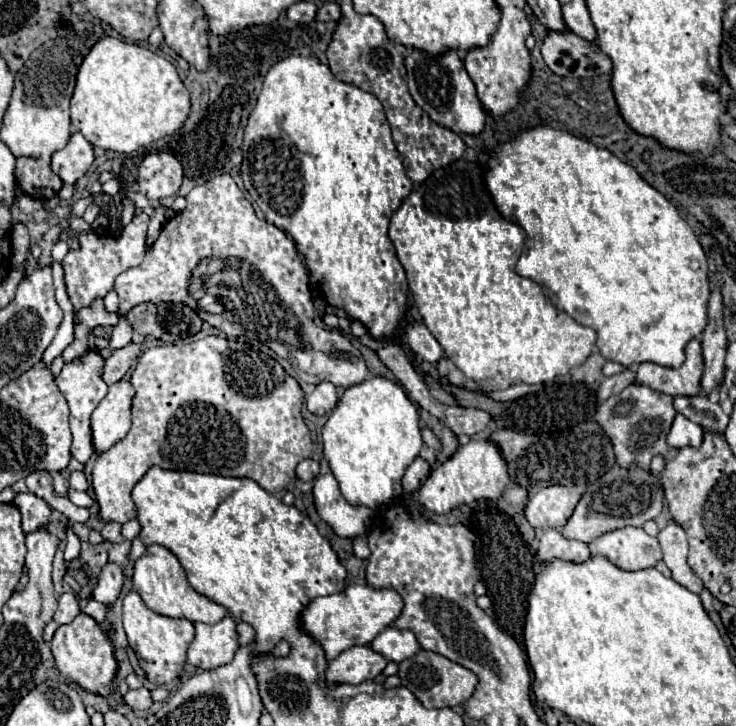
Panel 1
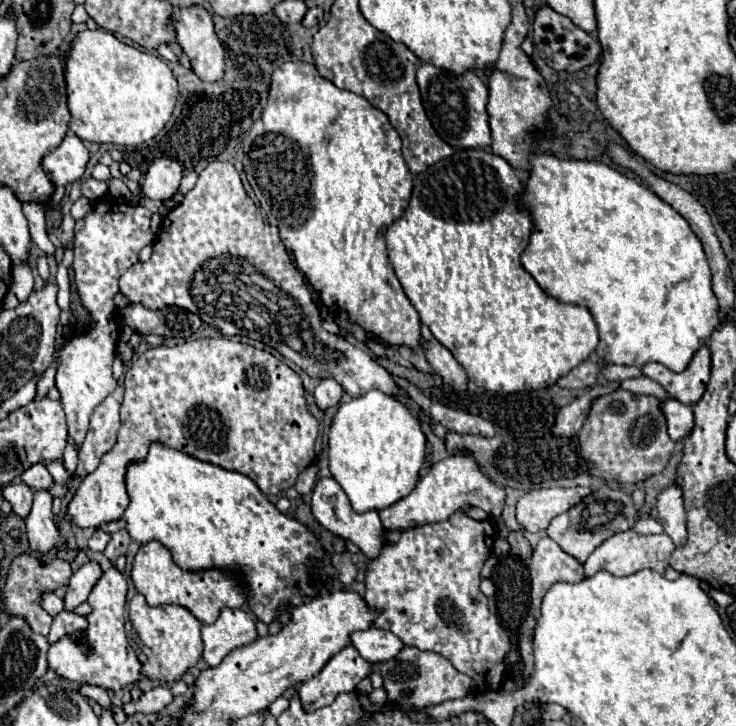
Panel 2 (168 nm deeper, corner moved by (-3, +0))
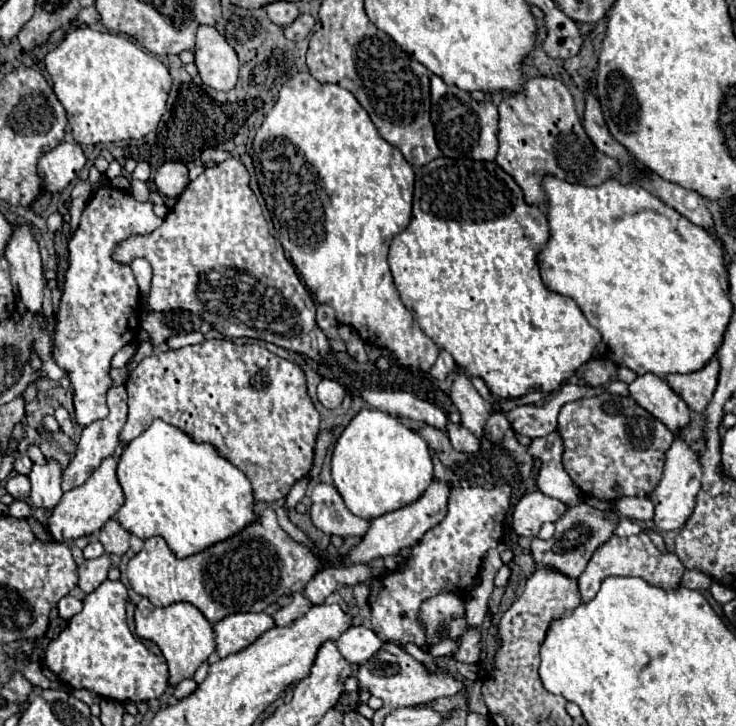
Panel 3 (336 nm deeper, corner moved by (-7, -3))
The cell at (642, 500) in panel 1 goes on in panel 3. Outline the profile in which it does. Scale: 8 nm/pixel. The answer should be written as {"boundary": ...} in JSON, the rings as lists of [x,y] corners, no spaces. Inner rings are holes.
{"boundary":[[[585,503],[569,507],[567,513],[555,521],[555,535],[549,541],[541,541],[537,537],[533,539],[533,543],[531,543],[533,559],[537,565],[553,565],[561,573],[577,579],[585,571],[595,549],[601,547],[607,539],[611,539],[615,535],[617,525],[619,525],[619,513],[615,509],[599,511]]]}

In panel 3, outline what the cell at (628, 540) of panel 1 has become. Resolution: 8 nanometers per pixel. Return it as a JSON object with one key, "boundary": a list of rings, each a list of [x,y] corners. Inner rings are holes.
{"boundary":[[[639,533],[639,535],[633,535],[633,537],[611,537],[609,541],[605,541],[593,553],[587,569],[579,575],[577,581],[579,581],[581,599],[591,601],[595,597],[595,593],[599,591],[599,585],[603,583],[603,579],[609,577],[609,575],[641,577],[641,579],[649,581],[651,585],[657,585],[657,587],[663,587],[663,589],[677,589],[683,573],[685,573],[685,567],[681,565],[681,561],[677,559],[675,553],[659,551],[655,547],[655,543],[649,539],[647,533]]]}

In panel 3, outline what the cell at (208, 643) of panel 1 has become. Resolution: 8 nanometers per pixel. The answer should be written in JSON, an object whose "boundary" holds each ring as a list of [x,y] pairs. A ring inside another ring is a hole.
{"boundary":[[[233,613],[213,625],[217,653],[225,659],[251,645],[261,633],[273,627],[273,619],[265,613]]]}

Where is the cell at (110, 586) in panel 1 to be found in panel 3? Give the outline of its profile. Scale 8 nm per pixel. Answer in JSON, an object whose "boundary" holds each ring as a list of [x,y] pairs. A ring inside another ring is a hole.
{"boundary":[[[103,581],[93,593],[83,599],[83,611],[69,619],[67,629],[61,631],[57,639],[47,645],[45,653],[45,667],[57,673],[67,685],[73,689],[89,689],[97,695],[105,695],[107,699],[115,701],[149,701],[161,697],[169,687],[169,671],[163,655],[151,655],[151,651],[137,639],[125,621],[125,605],[127,605],[127,587],[121,581]]]}

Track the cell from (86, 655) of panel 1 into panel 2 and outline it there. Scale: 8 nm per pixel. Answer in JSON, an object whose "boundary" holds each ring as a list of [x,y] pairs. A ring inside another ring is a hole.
{"boundary":[[[63,610],[59,612],[55,618],[53,618],[53,624],[51,624],[51,632],[47,636],[49,644],[57,642],[61,636],[69,636],[69,634],[81,634],[85,630],[85,618],[75,614],[75,612],[69,612],[69,610]]]}

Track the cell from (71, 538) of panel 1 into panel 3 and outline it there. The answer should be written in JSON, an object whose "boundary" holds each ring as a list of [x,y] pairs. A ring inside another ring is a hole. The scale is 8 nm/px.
{"boundary":[[[111,387],[109,393],[107,393],[107,405],[109,405],[109,415],[101,421],[95,421],[91,425],[87,425],[81,433],[81,439],[77,443],[77,451],[75,451],[75,457],[71,459],[69,467],[65,469],[63,473],[63,483],[61,483],[61,489],[67,493],[79,485],[83,485],[89,475],[101,465],[103,459],[111,457],[119,445],[119,433],[127,421],[127,393],[125,393],[125,387]]]}

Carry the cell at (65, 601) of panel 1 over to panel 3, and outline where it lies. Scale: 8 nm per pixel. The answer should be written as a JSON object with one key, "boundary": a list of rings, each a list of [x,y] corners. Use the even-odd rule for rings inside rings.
{"boundary":[[[103,553],[97,559],[87,559],[81,567],[79,567],[79,587],[85,595],[93,593],[105,579],[107,579],[107,571],[111,567],[109,555]]]}

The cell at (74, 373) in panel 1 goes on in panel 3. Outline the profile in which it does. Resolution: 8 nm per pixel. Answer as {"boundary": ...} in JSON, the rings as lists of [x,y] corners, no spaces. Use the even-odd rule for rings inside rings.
{"boundary":[[[103,187],[93,195],[93,199],[83,209],[79,229],[69,241],[69,271],[65,275],[63,297],[61,297],[61,305],[57,311],[59,325],[55,331],[53,355],[55,355],[57,365],[65,371],[65,377],[71,381],[75,421],[81,427],[87,427],[89,423],[109,415],[105,399],[113,383],[111,359],[121,347],[131,343],[135,339],[135,333],[139,333],[141,329],[139,327],[139,287],[135,283],[131,267],[115,261],[115,247],[133,235],[153,233],[161,223],[163,221],[153,213],[151,203],[139,203],[127,191],[121,191],[115,187]]]}

